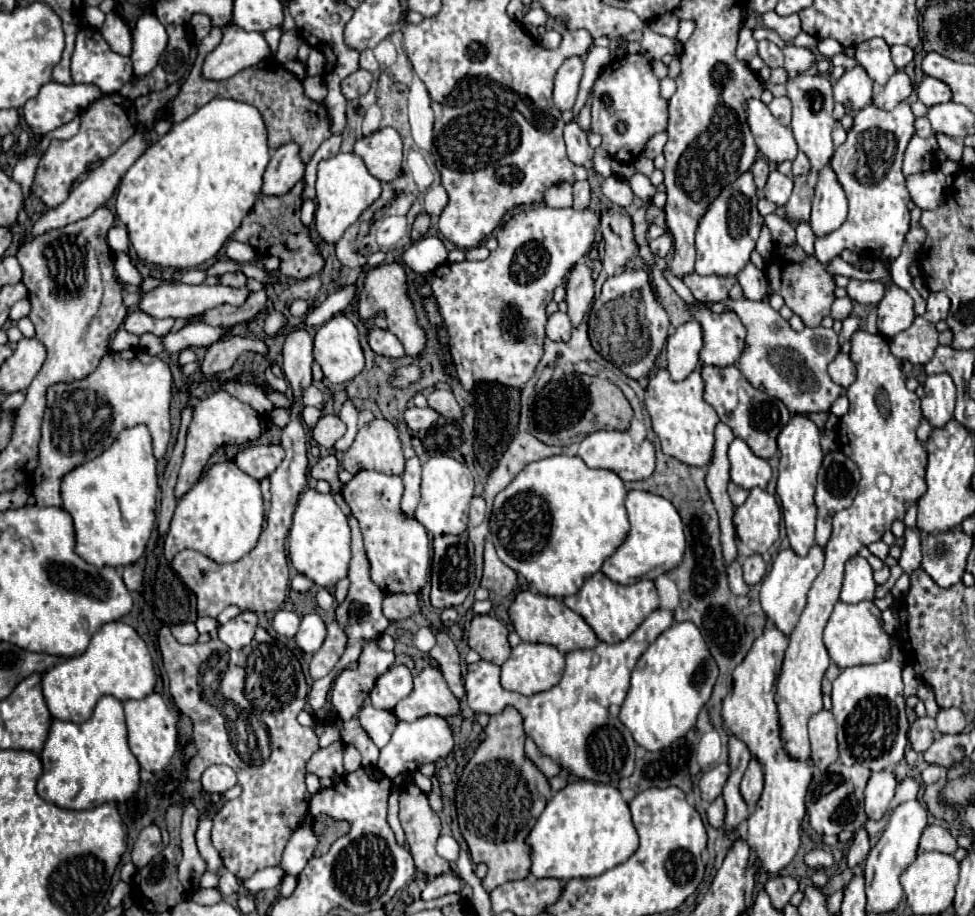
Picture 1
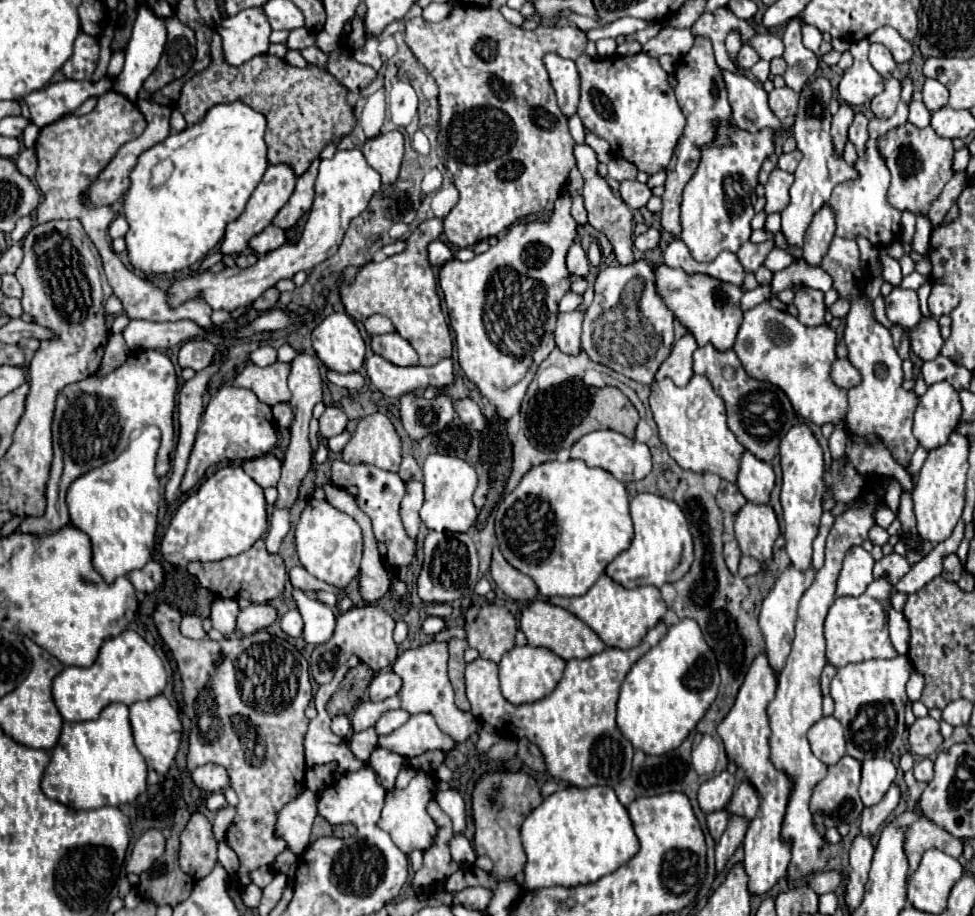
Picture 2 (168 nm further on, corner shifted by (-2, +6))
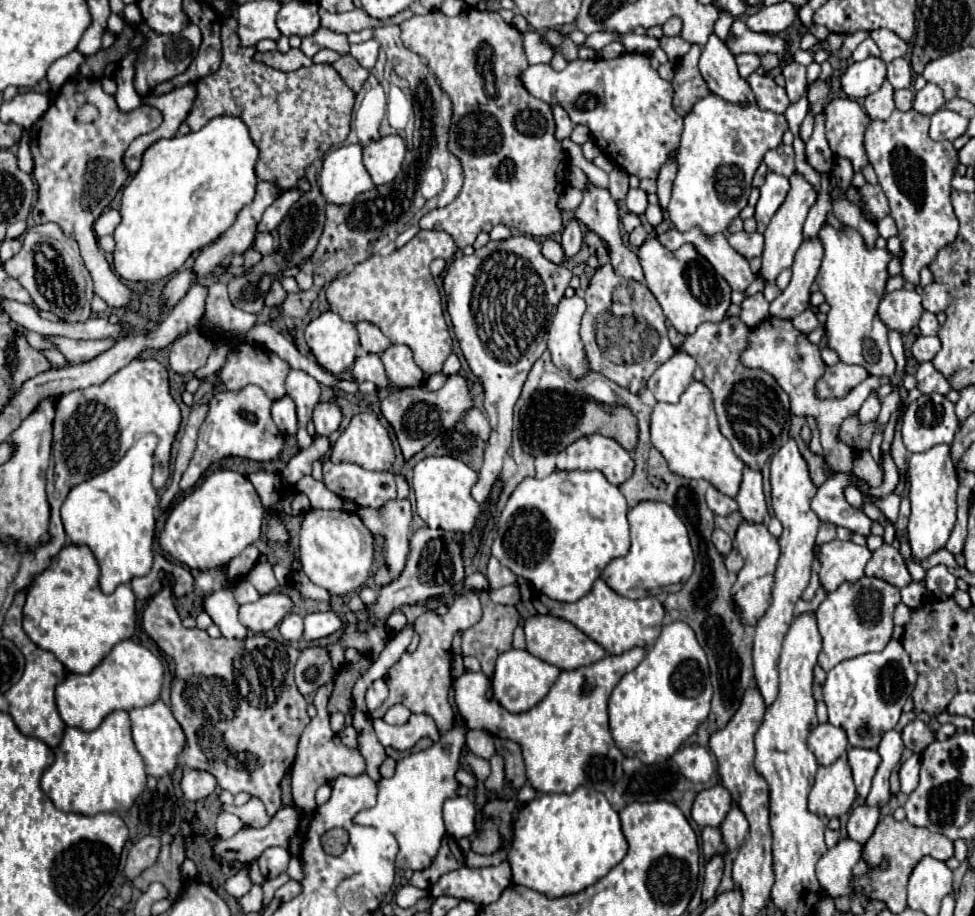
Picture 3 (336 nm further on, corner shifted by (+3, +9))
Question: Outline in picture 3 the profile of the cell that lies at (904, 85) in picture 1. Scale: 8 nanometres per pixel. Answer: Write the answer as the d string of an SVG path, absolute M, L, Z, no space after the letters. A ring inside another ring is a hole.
M886 80L882 84L882 88L874 94L870 94L866 100L864 100L864 108L868 112L868 116L872 120L888 120L890 114L894 112L894 100L892 100L892 94L894 94L894 88L892 84Z

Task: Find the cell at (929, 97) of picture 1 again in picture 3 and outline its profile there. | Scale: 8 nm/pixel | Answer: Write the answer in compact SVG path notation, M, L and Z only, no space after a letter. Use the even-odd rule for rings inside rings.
M926 84L920 92L916 92L916 98L914 98L914 110L920 112L920 114L934 114L936 110L940 110L944 106L944 96L942 96L942 90L936 86L936 84Z

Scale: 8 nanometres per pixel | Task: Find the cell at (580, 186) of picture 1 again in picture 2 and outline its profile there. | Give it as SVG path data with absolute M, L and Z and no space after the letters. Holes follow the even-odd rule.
M573 195L573 207L571 207L571 215L579 225L587 223L587 213L585 213L585 205L583 205L583 197L581 195Z

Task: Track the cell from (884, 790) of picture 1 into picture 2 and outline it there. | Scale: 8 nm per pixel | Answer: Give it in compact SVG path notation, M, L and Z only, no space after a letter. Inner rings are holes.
M867 759L861 769L861 801L865 807L877 805L897 777L897 769L887 759Z

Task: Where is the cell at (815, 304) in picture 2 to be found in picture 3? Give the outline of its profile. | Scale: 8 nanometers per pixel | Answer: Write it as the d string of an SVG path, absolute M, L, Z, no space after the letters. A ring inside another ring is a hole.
M806 310L806 312L802 312L800 316L796 316L796 318L792 320L792 324L794 324L796 330L800 330L800 332L804 332L804 334L810 334L812 330L816 330L816 328L820 326L812 310Z

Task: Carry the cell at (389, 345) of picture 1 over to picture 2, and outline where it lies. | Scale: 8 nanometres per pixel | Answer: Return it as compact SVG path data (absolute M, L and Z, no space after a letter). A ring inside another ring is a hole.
M399 333L371 337L371 349L395 365L417 365L417 353Z

